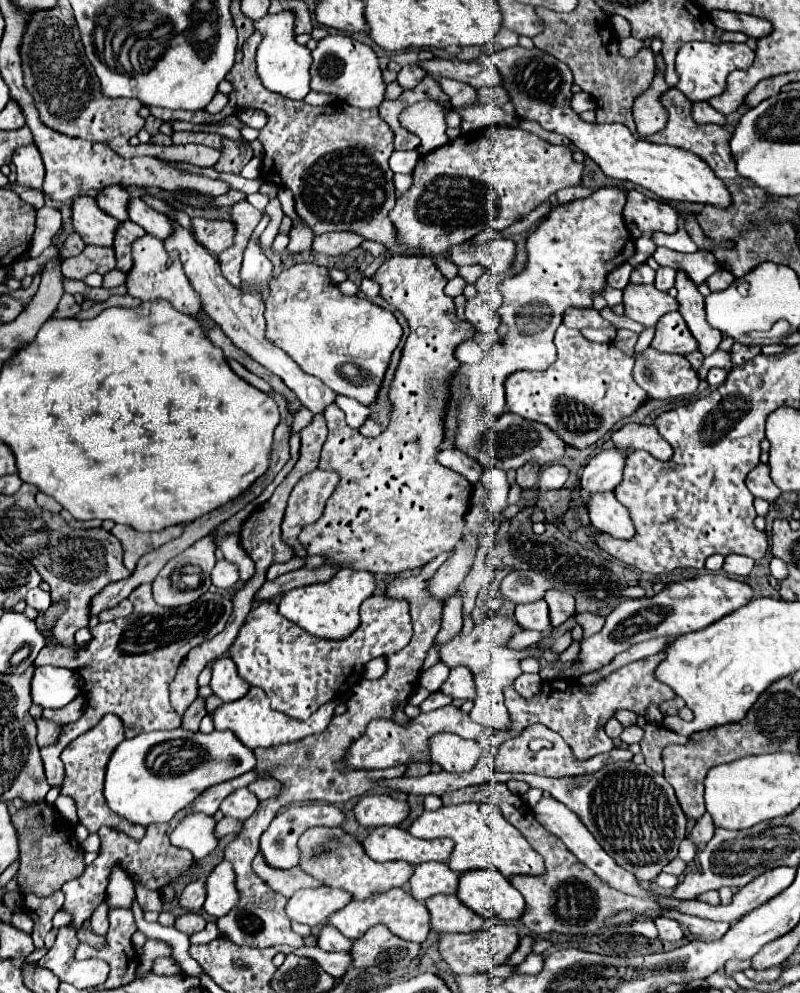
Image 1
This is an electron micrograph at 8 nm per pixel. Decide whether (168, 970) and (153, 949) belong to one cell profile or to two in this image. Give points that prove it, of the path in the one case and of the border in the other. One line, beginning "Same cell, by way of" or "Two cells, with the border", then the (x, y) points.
Two cells, with the border (151, 969), (154, 960), (160, 959), (161, 957), (165, 959), (170, 959), (172, 960), (172, 962), (174, 962), (176, 966), (181, 967)

